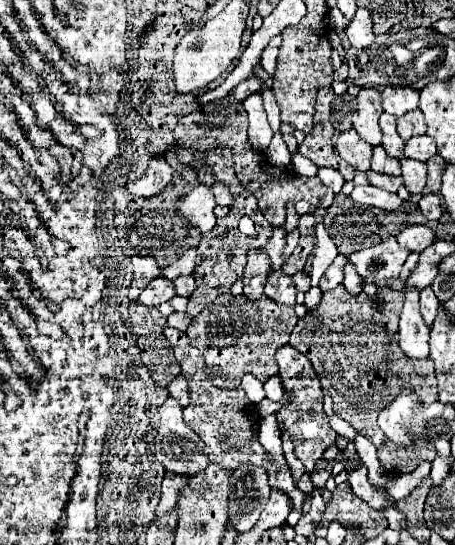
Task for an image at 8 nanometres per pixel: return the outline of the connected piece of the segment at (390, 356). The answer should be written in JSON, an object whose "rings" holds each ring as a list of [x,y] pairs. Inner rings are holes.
{"rings":[[[343,285],[325,291],[319,307],[307,311],[307,315],[299,319],[291,333],[289,345],[313,363],[321,385],[333,397],[335,413],[357,433],[373,441],[379,461],[389,473],[403,475],[415,471],[423,461],[432,462],[437,457],[437,451],[423,439],[417,439],[417,443],[409,447],[397,447],[397,443],[389,441],[381,433],[377,415],[385,403],[391,403],[403,389],[413,389],[417,393],[421,383],[425,387],[427,379],[433,375],[433,361],[413,361],[399,347],[397,323],[405,299],[403,293],[383,287],[379,289],[379,297],[383,301],[381,311],[369,305],[363,291],[357,297],[349,295]]]}

